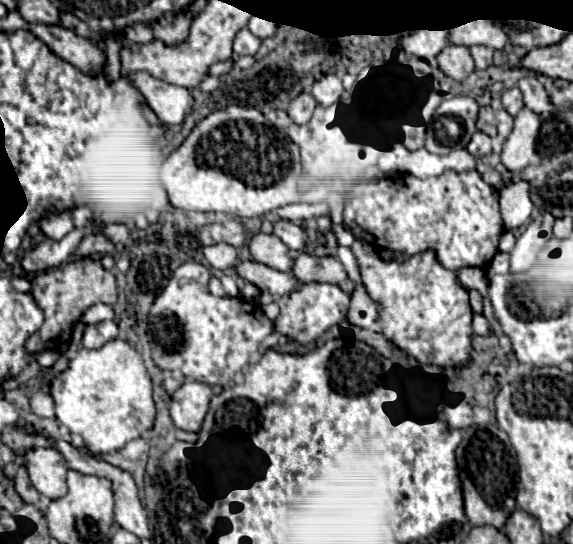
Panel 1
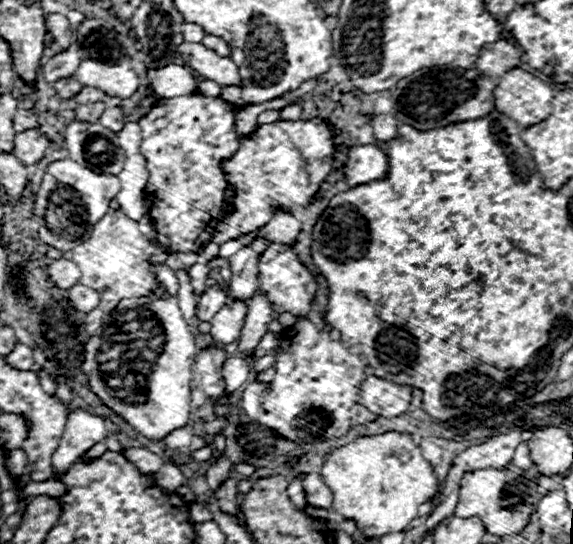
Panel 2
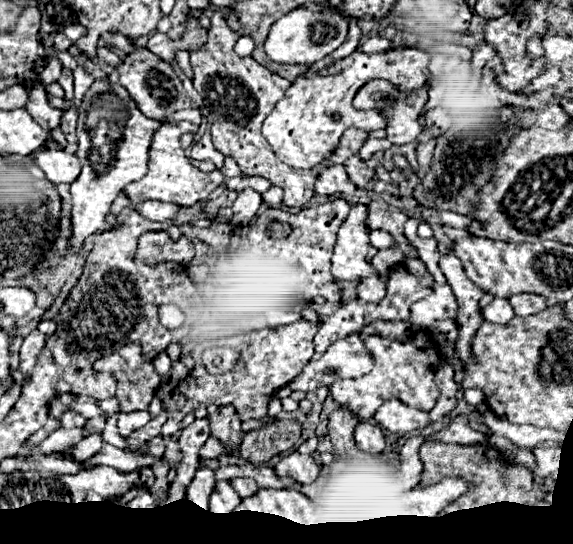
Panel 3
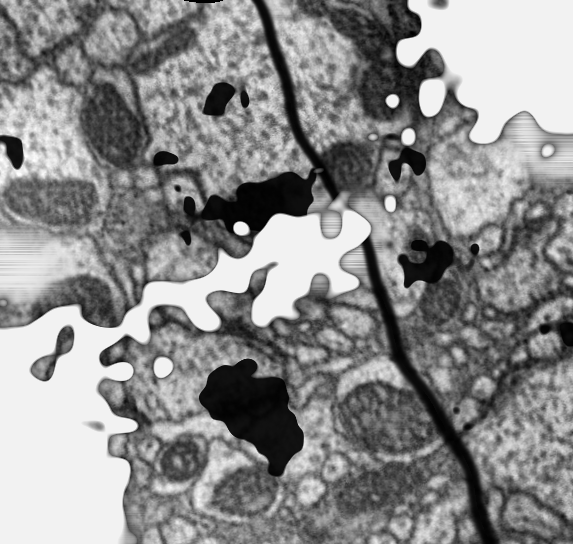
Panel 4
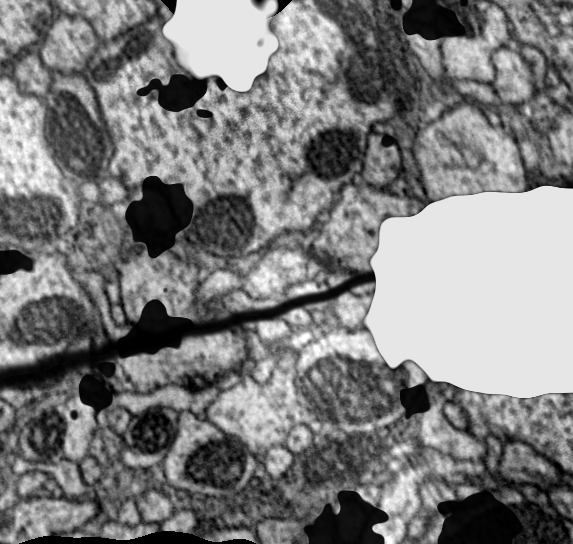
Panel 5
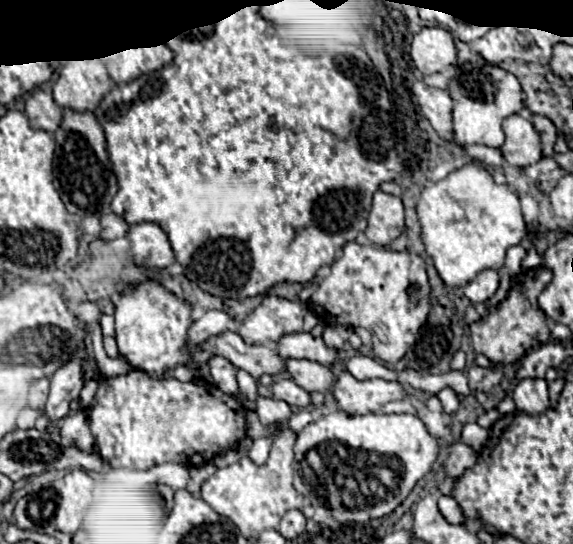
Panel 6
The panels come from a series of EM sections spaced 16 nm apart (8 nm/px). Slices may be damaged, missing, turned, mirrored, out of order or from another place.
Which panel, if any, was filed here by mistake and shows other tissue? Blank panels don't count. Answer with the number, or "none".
3

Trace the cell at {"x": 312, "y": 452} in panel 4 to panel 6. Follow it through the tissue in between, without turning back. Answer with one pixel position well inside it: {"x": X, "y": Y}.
{"x": 255, "y": 499}

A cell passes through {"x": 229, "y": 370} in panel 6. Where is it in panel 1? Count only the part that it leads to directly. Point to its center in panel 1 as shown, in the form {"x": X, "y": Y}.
{"x": 424, "y": 311}

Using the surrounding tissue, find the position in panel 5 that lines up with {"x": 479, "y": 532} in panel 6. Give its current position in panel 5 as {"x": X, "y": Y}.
{"x": 486, "y": 436}

